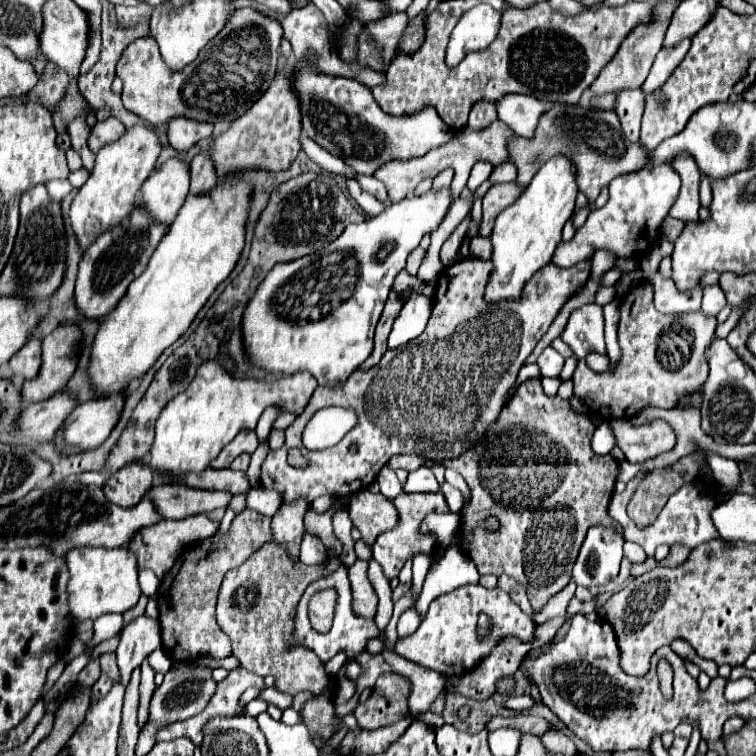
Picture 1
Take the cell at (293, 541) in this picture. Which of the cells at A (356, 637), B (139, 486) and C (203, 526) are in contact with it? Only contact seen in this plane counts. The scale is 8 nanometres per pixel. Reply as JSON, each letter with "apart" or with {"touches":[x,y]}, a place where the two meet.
{"A":"apart","B":"apart","C":"apart"}

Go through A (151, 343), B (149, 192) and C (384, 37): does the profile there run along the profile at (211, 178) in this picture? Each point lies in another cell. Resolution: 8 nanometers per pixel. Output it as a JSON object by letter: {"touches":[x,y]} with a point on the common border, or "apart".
{"A":{"touches":[206,190]},"B":{"touches":[189,178]},"C":"apart"}

